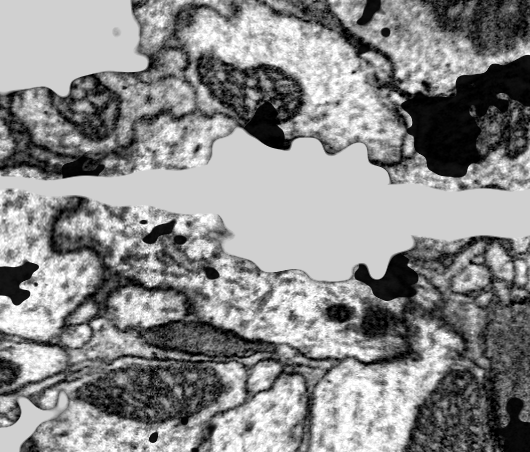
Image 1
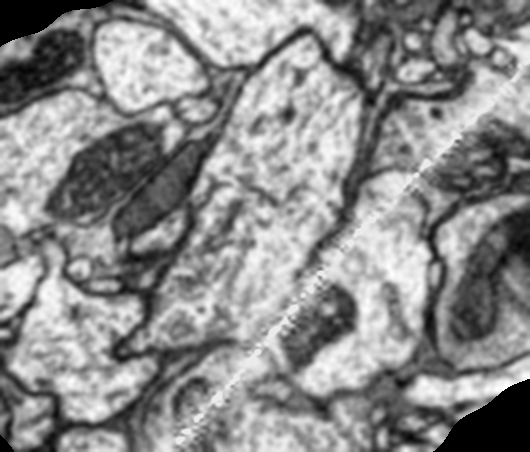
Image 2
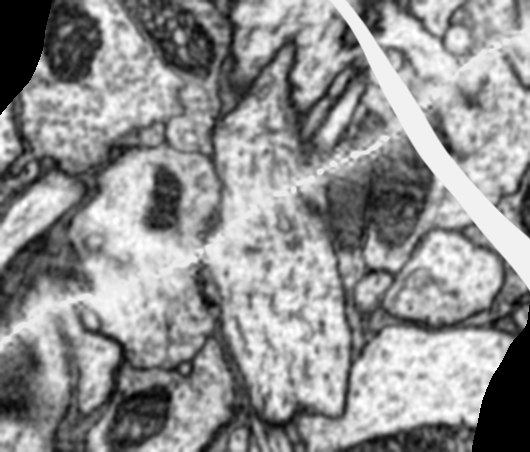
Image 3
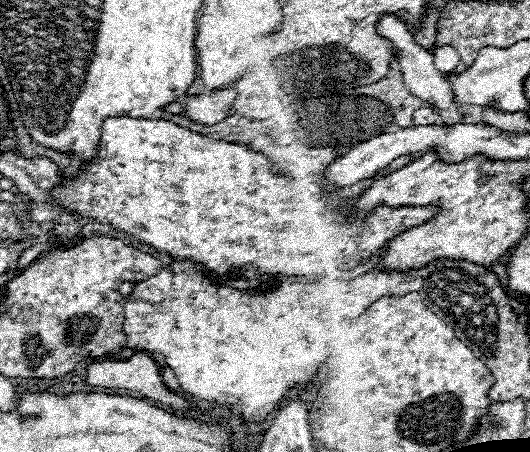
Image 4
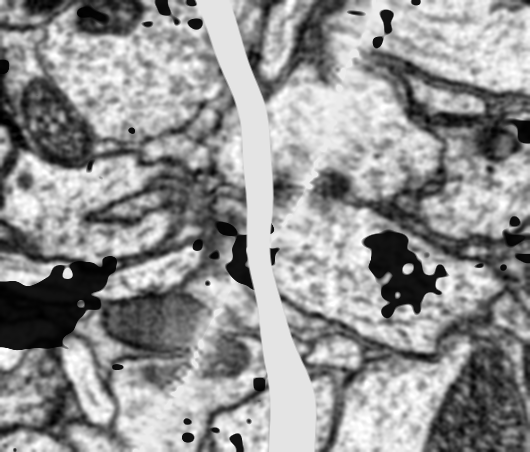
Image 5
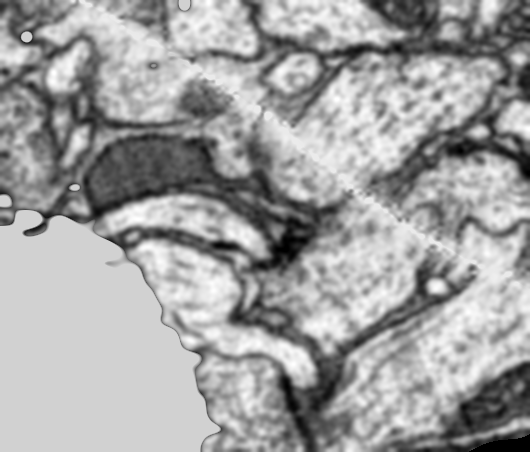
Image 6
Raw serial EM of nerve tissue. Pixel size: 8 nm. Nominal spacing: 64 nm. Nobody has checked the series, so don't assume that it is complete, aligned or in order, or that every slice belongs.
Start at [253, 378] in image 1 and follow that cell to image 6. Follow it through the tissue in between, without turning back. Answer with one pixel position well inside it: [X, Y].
[297, 71]

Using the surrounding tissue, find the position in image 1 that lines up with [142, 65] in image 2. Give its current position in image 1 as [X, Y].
[259, 440]

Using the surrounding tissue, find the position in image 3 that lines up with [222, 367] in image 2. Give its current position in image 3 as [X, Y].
[201, 93]

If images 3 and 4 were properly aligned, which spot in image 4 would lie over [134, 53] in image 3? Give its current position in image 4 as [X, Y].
[439, 350]

